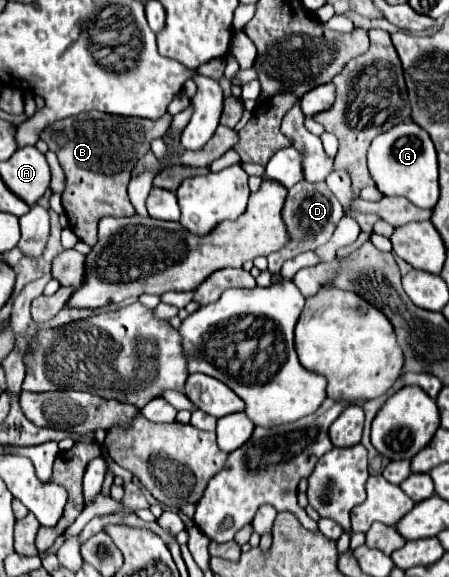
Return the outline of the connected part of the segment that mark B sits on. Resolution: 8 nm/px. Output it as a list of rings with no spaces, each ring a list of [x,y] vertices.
[[[80,113],[50,125],[40,139],[44,139],[58,155],[58,161],[66,173],[66,191],[62,195],[62,205],[70,221],[70,229],[76,237],[90,247],[98,239],[98,221],[106,215],[110,217],[132,217],[136,215],[126,187],[134,165],[150,151],[152,131],[160,139],[170,129],[172,115],[166,113],[158,121],[146,121],[138,117],[114,117],[110,113]]]

